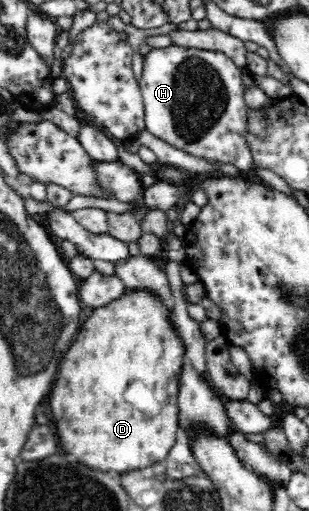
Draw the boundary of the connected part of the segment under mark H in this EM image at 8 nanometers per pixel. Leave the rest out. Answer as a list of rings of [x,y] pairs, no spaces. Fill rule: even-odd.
[[[176,44],[152,48],[143,55],[139,85],[145,110],[145,130],[150,134],[194,157],[232,164],[242,174],[251,173],[250,150],[243,141],[248,109],[244,101],[246,87],[240,68],[225,53]]]

